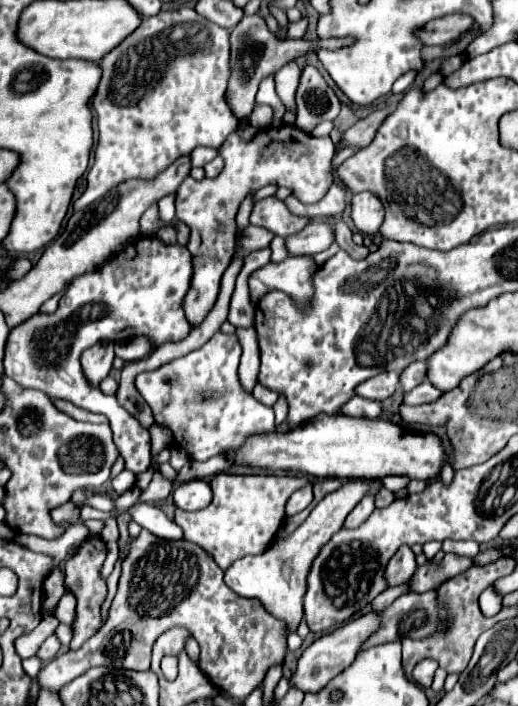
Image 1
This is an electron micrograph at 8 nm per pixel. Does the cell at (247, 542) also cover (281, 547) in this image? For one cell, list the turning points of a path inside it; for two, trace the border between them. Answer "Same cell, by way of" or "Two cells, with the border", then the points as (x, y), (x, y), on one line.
Two cells, with the border (224, 572), (237, 559), (243, 558), (245, 555), (263, 553), (269, 546), (269, 543), (272, 543), (272, 540), (278, 535)

